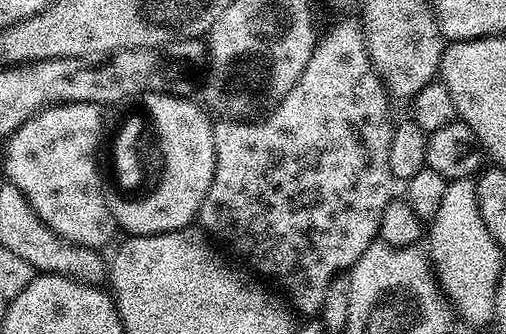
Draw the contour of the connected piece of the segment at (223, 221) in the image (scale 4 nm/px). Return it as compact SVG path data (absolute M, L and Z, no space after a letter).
M359 21L340 22L337 26L329 28L325 38L323 35L317 41L314 52L310 56L310 64L306 64L302 76L298 76L298 84L294 84L294 88L290 88L290 92L286 92L284 99L267 111L262 120L226 118L213 121L216 167L214 180L210 184L210 192L206 192L206 200L202 200L202 208L198 215L199 225L217 243L225 242L238 257L252 262L253 268L258 273L273 278L288 293L287 301L297 311L300 309L304 316L319 315L320 305L326 296L326 288L330 280L350 271L359 257L366 252L366 248L377 241L382 224L382 211L386 209L386 204L390 204L394 196L394 190L392 190L394 179L390 172L390 140L394 122L393 119L388 119L388 102L390 103L390 95L384 89L384 82L372 67L372 61L368 55L368 41L364 39L363 25Z

